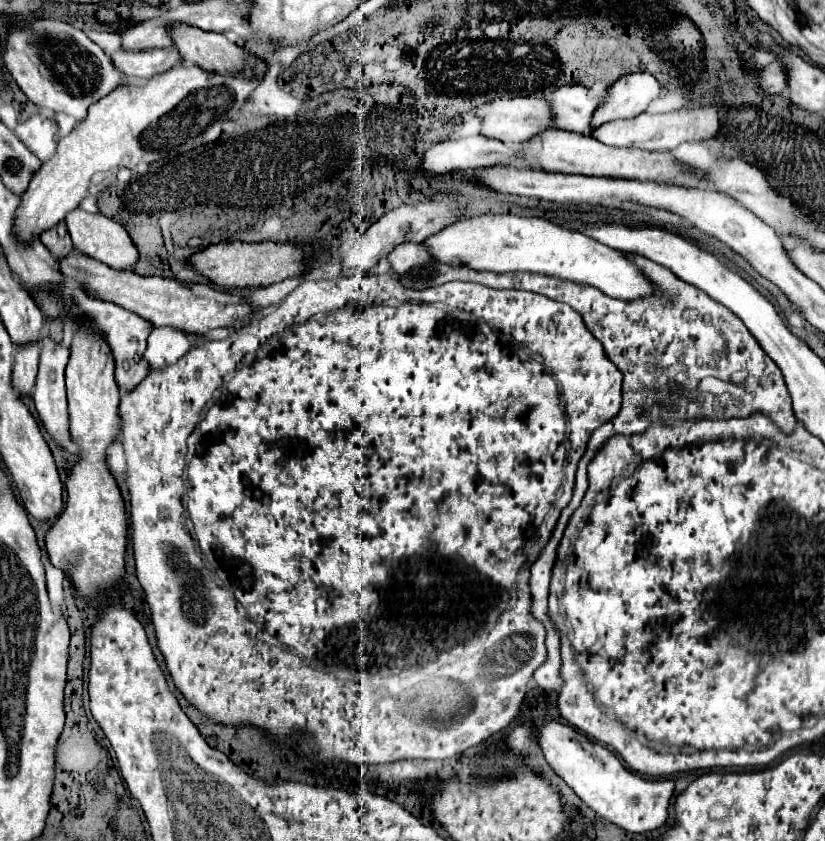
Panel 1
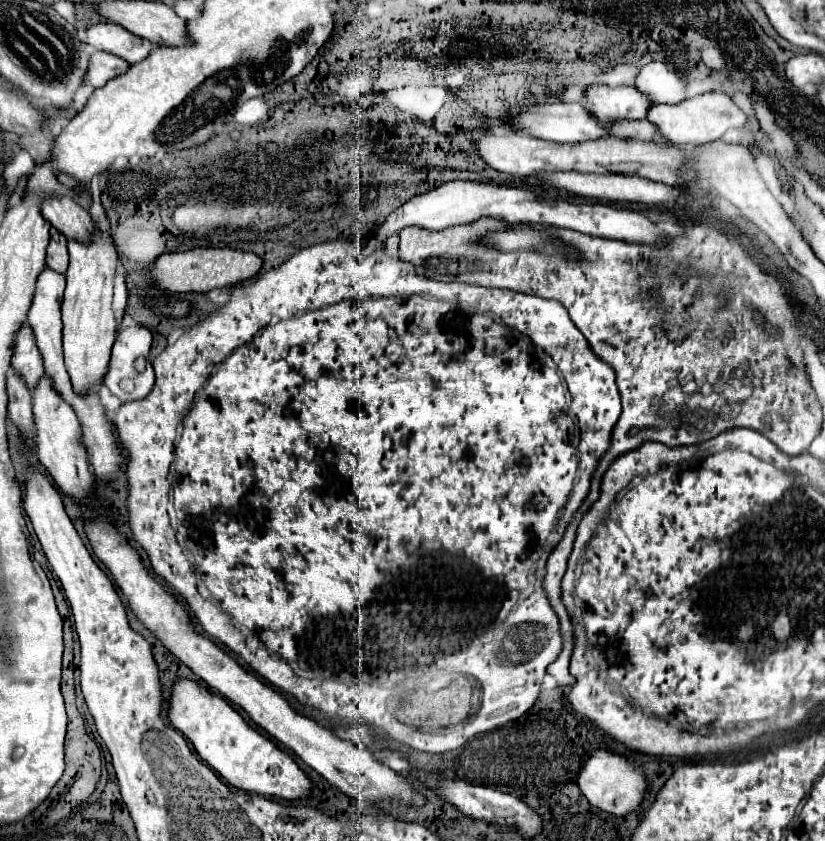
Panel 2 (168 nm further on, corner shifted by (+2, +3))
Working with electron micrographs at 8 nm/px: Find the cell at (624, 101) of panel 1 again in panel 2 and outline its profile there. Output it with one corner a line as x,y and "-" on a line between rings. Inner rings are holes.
653,61
641,69
635,87
647,93
655,101
655,105
657,103
675,105
687,99
687,85
683,77
659,61

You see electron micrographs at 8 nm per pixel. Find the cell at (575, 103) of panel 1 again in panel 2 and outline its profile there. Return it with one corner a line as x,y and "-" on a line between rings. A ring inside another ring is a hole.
593,85
587,89
585,99
589,103
589,111
599,117
607,125
607,121
615,119
645,119
651,109
651,99
641,93
637,87
609,87
609,85

